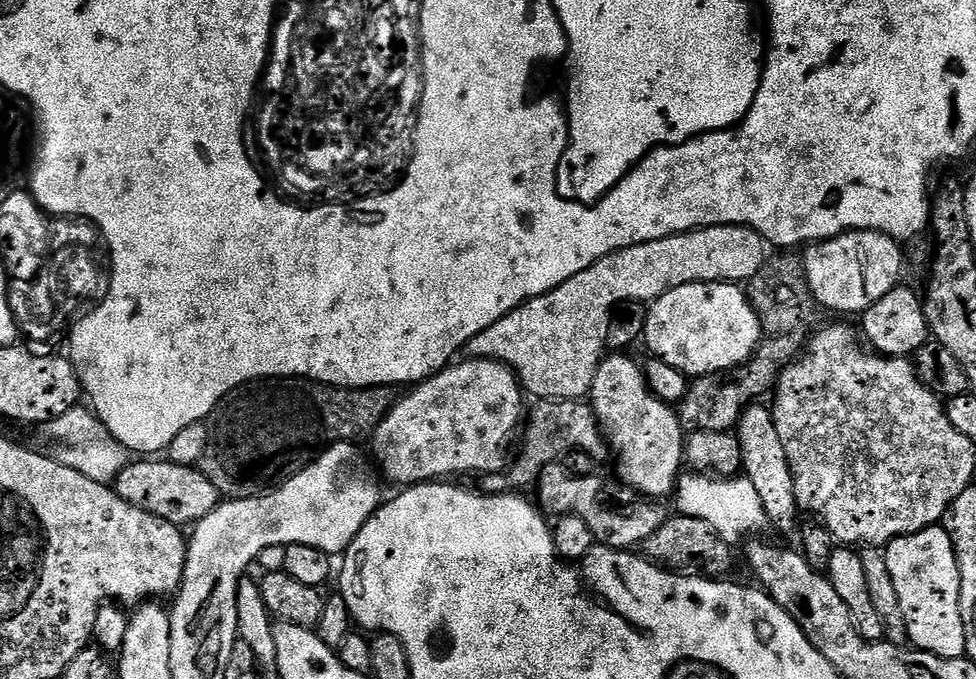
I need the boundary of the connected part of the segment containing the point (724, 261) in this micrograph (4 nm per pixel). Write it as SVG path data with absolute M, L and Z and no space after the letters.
M723 224L722 226L714 226L713 228L696 228L692 232L683 232L682 234L674 234L667 236L661 240L654 242L642 242L635 244L629 248L618 250L614 254L606 254L606 258L602 258L598 262L594 262L586 270L582 270L582 274L574 274L574 278L566 278L566 282L562 282L562 286L558 286L554 290L550 290L546 294L542 294L538 298L530 298L522 306L518 306L514 310L510 310L510 314L506 314L502 318L498 318L498 322L494 322L494 326L486 326L486 330L482 330L482 334L474 334L474 338L470 338L466 345L466 352L469 357L477 360L496 360L504 367L510 369L516 375L516 379L520 382L520 387L529 397L541 400L579 400L583 401L585 397L591 393L592 383L594 382L594 374L598 370L600 361L606 355L606 326L608 318L612 314L616 305L626 302L627 300L639 300L641 302L651 302L658 299L662 294L666 294L670 290L674 290L678 286L686 286L687 284L740 284L752 279L754 274L758 274L758 270L763 266L766 253L766 242L753 228L746 228L742 224Z

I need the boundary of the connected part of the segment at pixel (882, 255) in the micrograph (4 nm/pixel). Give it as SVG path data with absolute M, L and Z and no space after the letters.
M844 232L829 240L809 244L803 249L802 259L806 278L810 282L812 296L821 309L829 308L832 312L856 312L862 314L878 298L886 298L890 290L901 283L900 271L904 268L904 256L900 253L901 245L882 232Z

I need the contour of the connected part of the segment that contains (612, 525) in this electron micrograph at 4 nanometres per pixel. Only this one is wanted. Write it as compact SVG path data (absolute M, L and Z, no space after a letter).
M557 462L540 469L538 507L552 518L571 515L582 518L582 522L590 526L590 534L597 545L621 550L635 549L643 545L644 540L658 530L658 526L668 521L669 509L664 509L659 499L642 496L616 478L607 484L600 476L575 476L562 465Z

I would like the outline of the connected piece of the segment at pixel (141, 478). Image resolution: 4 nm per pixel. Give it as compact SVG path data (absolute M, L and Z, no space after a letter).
M167 458L137 460L140 460L137 464L136 461L129 462L114 481L117 496L122 497L127 504L153 512L158 518L177 526L195 526L221 503L220 492L206 479L199 467L178 466Z

